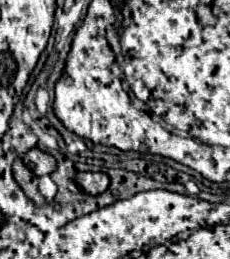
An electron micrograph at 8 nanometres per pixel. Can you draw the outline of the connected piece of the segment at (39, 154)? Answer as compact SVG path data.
M30 149L24 157L22 157L24 165L38 177L42 175L50 175L54 169L56 169L56 159L46 153L46 151L40 151L40 149Z

